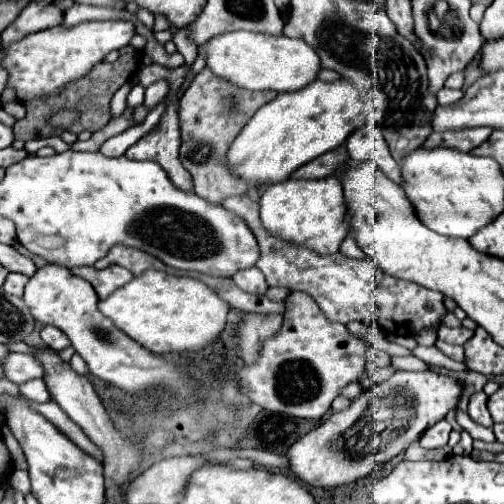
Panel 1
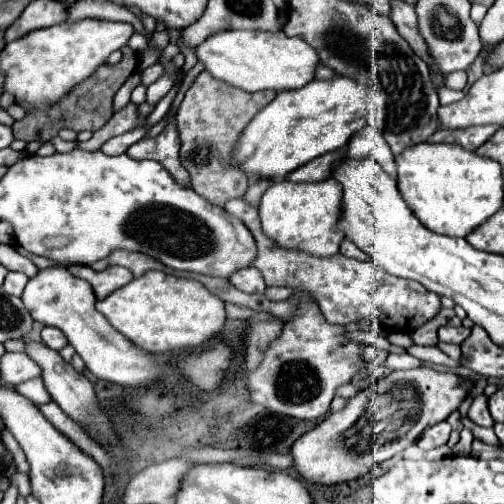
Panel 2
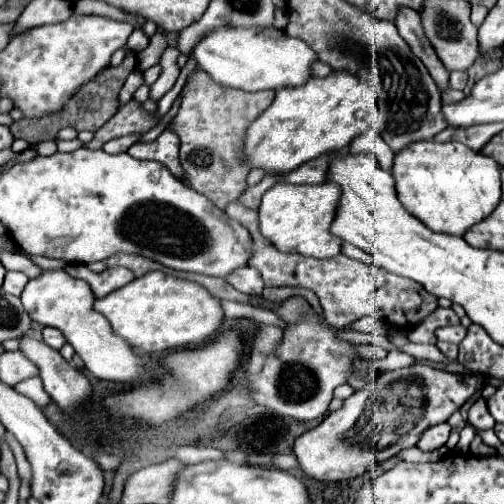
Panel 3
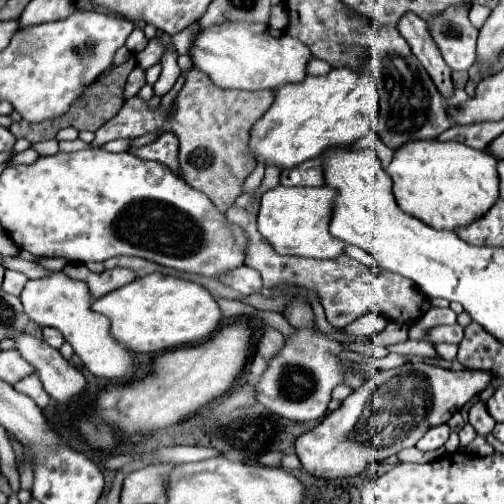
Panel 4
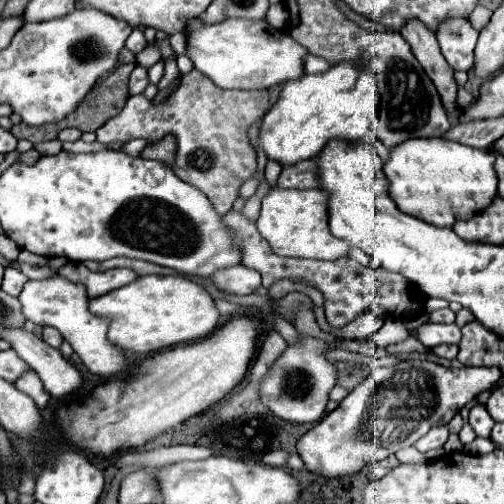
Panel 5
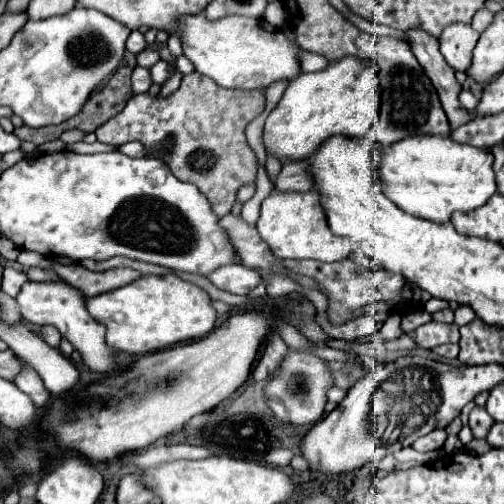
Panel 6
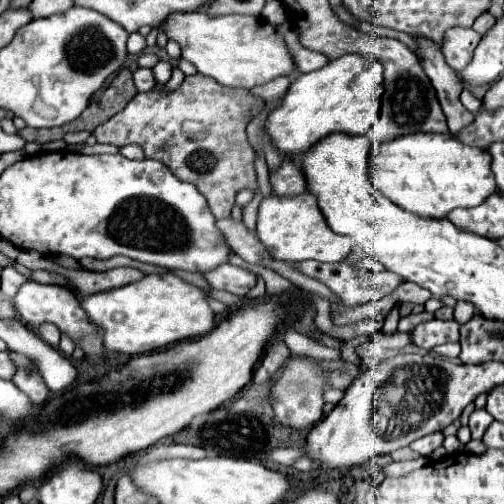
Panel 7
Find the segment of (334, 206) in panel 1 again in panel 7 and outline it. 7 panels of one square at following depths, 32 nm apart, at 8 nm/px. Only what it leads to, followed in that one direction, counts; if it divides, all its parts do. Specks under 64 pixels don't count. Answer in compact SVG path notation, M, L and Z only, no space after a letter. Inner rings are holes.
M310 192L298 196L278 196L272 194L262 200L258 210L258 236L262 244L268 248L274 260L284 262L302 262L302 260L318 260L318 262L340 262L352 250L352 240L348 236L334 234L322 210L318 208L318 198Z

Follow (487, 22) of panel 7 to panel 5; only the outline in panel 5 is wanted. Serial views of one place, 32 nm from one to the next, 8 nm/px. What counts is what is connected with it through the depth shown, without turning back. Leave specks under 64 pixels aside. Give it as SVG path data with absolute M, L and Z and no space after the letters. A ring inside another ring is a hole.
M476 6L474 10L472 10L472 14L470 14L470 24L476 28L476 30L482 30L484 28L484 24L490 20L490 10L488 8L484 8L484 6Z

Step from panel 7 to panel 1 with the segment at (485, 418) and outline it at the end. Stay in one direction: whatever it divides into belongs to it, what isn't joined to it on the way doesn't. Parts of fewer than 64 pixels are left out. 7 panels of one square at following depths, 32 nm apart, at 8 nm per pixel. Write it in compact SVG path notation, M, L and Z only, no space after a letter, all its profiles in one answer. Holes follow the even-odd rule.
M474 392L468 402L468 414L474 422L478 422L482 426L492 426L494 422L490 418L488 408L486 408L486 400L488 400L488 396L484 392Z

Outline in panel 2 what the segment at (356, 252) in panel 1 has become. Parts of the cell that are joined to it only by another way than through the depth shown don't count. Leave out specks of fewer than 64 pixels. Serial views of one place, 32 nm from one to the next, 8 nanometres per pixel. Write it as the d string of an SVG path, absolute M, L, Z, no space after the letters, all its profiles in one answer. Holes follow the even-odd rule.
M344 240L344 242L342 242L340 254L348 256L348 258L358 258L358 260L370 260L370 256L368 256L364 250L360 250L356 244L352 244L350 240Z

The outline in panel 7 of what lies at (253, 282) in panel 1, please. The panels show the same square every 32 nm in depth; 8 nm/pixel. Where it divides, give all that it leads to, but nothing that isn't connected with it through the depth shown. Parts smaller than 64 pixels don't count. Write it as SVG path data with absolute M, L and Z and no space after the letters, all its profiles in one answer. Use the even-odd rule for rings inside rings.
M220 264L212 272L204 274L204 278L210 282L210 286L218 290L228 290L238 296L246 296L256 286L256 280L258 280L254 272L234 264Z

